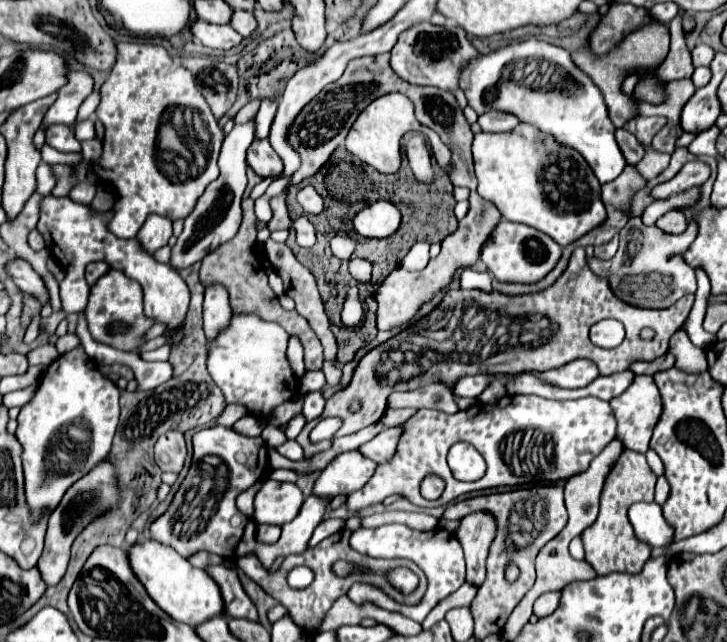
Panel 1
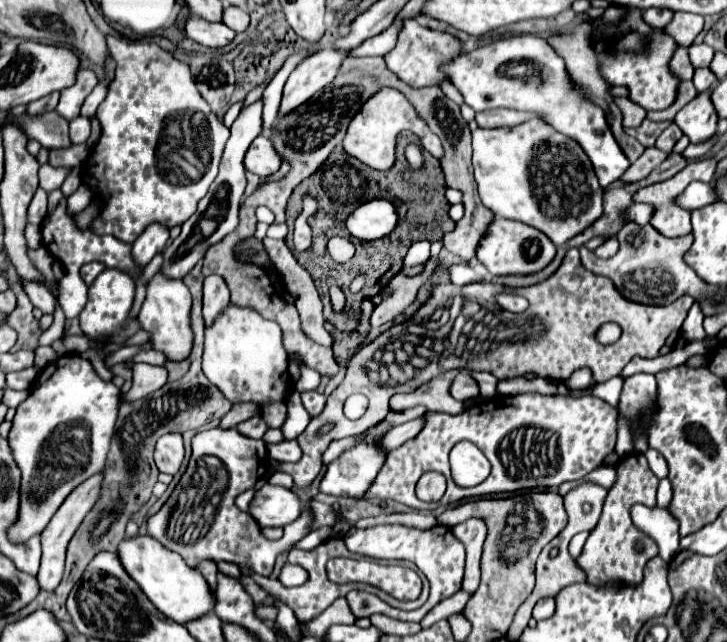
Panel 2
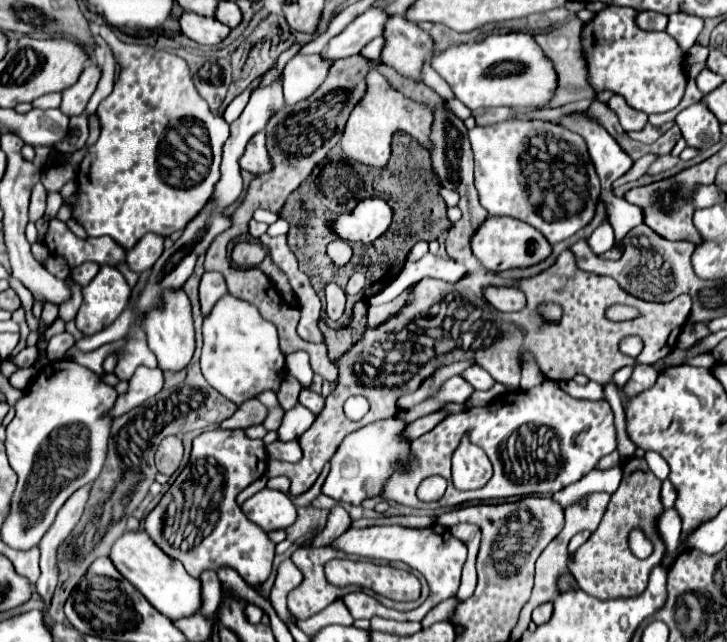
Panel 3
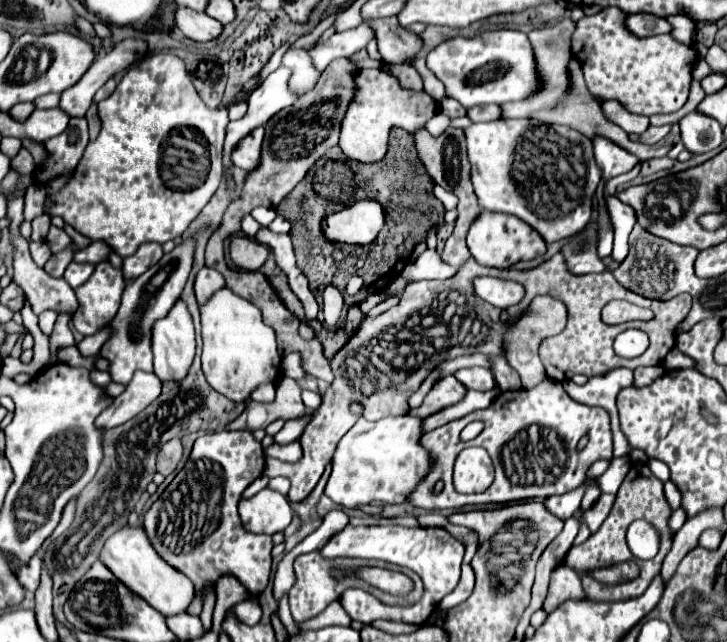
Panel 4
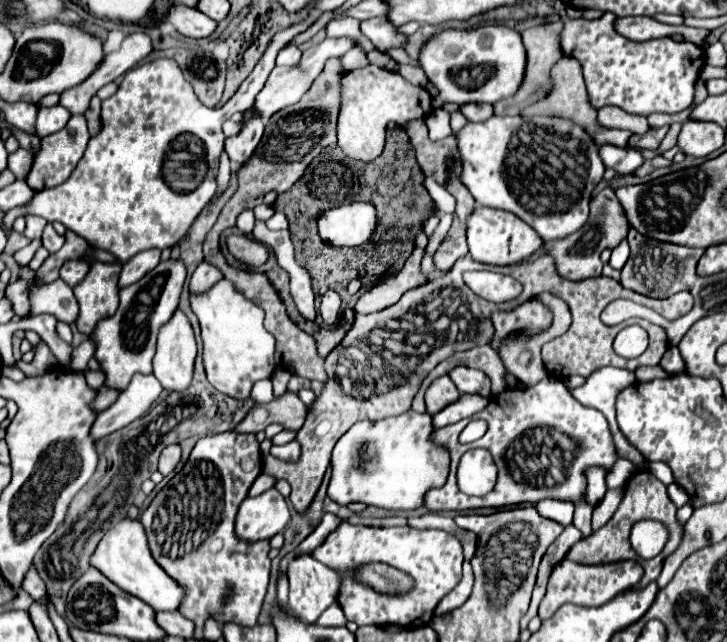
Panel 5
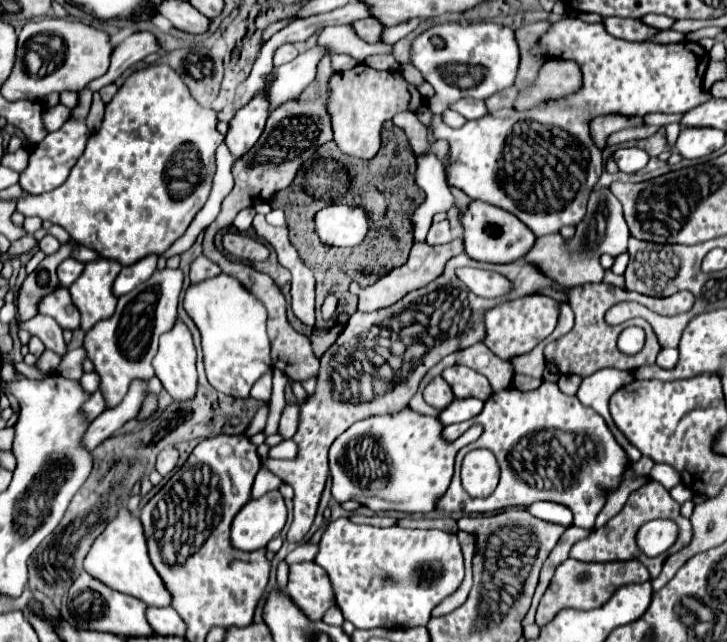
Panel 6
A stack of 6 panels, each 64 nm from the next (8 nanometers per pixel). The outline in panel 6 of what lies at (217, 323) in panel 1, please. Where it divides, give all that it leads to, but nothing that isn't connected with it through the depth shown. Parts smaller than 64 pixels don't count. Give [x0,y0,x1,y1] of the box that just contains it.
[190,256,220,284]

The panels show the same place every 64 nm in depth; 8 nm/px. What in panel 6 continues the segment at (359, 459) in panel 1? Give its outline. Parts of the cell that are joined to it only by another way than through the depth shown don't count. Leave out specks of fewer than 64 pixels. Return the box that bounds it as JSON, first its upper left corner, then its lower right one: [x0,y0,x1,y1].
[330,408,483,512]

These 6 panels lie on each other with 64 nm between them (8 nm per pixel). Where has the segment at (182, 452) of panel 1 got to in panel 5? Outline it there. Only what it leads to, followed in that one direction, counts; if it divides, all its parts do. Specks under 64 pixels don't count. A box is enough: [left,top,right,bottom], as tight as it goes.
[158,444,180,476]

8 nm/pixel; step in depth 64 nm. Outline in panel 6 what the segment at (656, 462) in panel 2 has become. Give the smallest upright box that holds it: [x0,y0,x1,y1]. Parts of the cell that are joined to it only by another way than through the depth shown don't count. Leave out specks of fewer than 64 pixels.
[650,464,680,490]

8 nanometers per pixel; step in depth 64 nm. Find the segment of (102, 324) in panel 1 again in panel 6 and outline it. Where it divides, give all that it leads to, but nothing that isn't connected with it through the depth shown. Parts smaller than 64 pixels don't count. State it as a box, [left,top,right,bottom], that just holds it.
[70,260,122,332]

